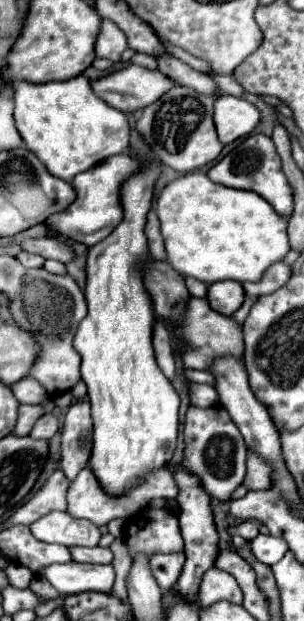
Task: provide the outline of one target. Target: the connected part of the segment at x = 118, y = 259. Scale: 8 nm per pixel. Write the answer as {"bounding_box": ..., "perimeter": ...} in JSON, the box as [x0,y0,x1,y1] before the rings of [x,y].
{"bounding_box":[73,166,179,496],"perimeter":[[[143,166],[123,188],[123,222],[87,254],[87,316],[79,322],[73,346],[81,354],[81,378],[89,388],[93,418],[93,452],[89,468],[101,488],[111,496],[123,496],[135,488],[145,474],[167,468],[179,428],[179,394],[159,370],[151,350],[151,328],[155,322],[149,294],[143,286],[137,262],[149,252],[145,240],[145,218],[153,200],[157,166]]]}

